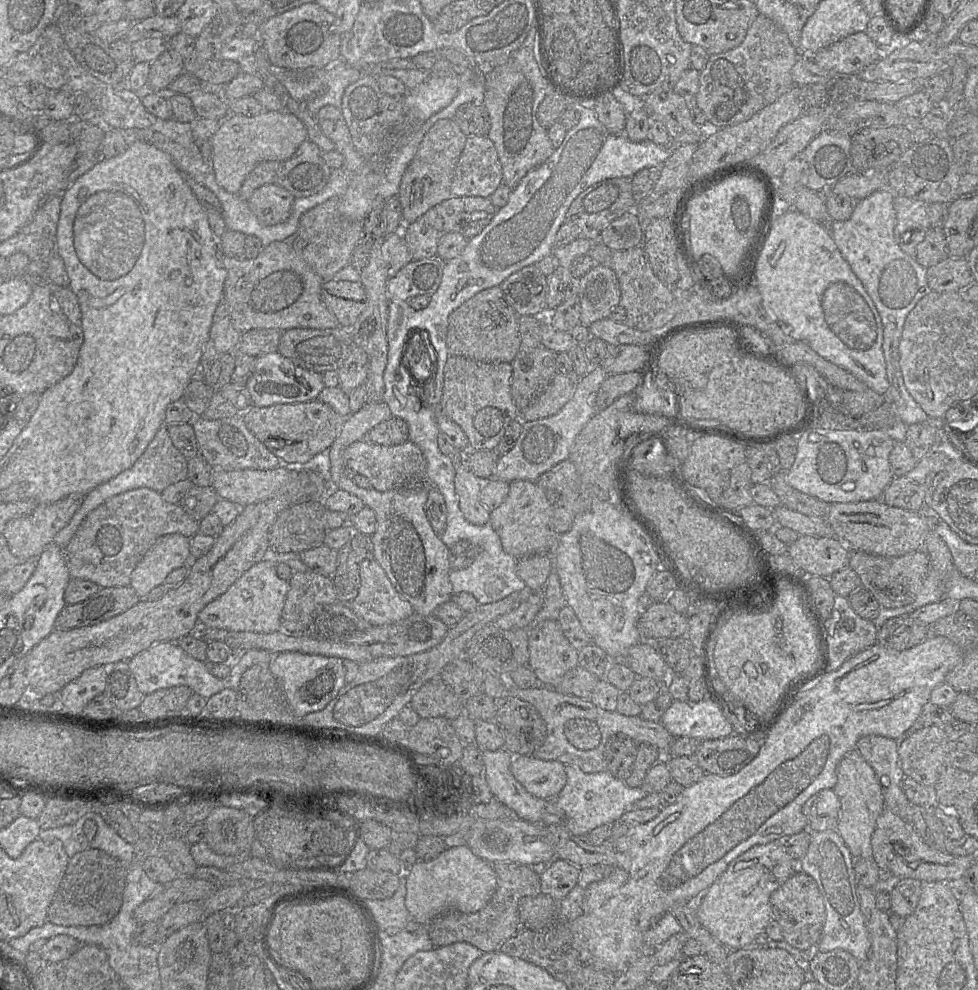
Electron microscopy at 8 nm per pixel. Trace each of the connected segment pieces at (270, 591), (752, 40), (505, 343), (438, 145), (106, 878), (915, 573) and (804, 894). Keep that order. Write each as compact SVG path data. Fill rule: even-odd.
M270 550L269 555L244 572L222 595L207 604L198 614L198 626L202 629L224 629L235 632L271 633L280 630L280 619L284 607L289 583L277 576L278 563L287 564L292 573L305 572L309 568L301 561L297 553L276 553Z
M758 14L738 47L710 55L699 75L695 103L713 129L746 121L795 85L791 70L801 54L783 30L771 19Z
M495 286L485 289L463 303L449 316L447 350L450 356L461 356L488 363L511 363L521 348L519 315L507 302L502 289Z
M454 119L438 120L425 134L400 183L398 198L404 225L417 221L430 208L452 197L451 184L466 137Z
M98 849L74 854L47 908L46 921L61 926L101 925L110 921L121 907L129 866Z
M925 550L914 551L899 557L850 551L849 567L859 575L862 587L872 593L881 607L899 608L911 604L921 591L928 574L929 556Z
M798 870L771 893L769 900L772 917L782 929L783 940L802 951L815 950L826 918L824 901L815 880Z

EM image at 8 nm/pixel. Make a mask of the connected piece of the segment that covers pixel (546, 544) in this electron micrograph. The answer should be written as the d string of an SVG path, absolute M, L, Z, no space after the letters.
M516 480L509 483L509 493L504 502L494 511L490 512L489 523L498 534L503 550L515 559L521 559L534 554L550 554L553 559L553 551L558 544L558 535L551 528L553 506L546 498L546 491L536 482Z

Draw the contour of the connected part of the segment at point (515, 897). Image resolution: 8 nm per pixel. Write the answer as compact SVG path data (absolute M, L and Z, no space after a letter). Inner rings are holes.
M515 862L491 863L497 875L497 887L487 905L475 913L447 912L434 918L428 925L428 935L434 947L456 942L467 942L483 953L497 951L521 928L518 904L525 896L541 893L540 877L528 865Z

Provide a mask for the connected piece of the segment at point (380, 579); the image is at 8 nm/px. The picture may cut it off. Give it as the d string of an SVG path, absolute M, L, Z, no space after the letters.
M376 560L361 562L360 588L349 607L375 626L394 623L414 613L412 605L399 595Z

